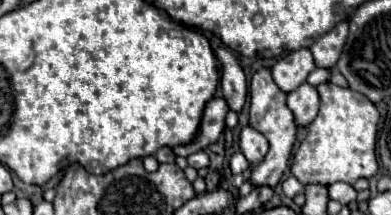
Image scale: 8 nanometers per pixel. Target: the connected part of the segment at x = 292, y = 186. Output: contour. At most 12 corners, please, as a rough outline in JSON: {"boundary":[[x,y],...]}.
{"boundary":[[295,176],[283,182],[283,192],[289,198],[303,192],[301,184]]}

